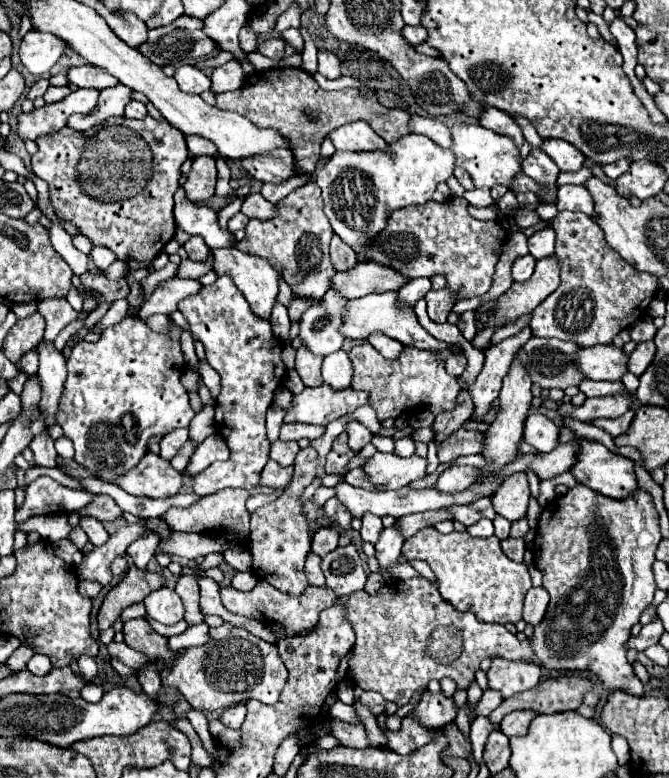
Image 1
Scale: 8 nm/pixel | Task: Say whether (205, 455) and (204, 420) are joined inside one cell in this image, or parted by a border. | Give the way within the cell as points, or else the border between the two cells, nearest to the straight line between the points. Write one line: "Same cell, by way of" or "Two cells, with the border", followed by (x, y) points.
Two cells, with the border (197, 445), (200, 445), (208, 436), (211, 436), (216, 432)

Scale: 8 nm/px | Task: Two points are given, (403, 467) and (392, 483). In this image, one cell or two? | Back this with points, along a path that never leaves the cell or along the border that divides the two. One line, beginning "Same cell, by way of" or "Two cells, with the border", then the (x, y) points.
Same cell, by way of (400, 475)

